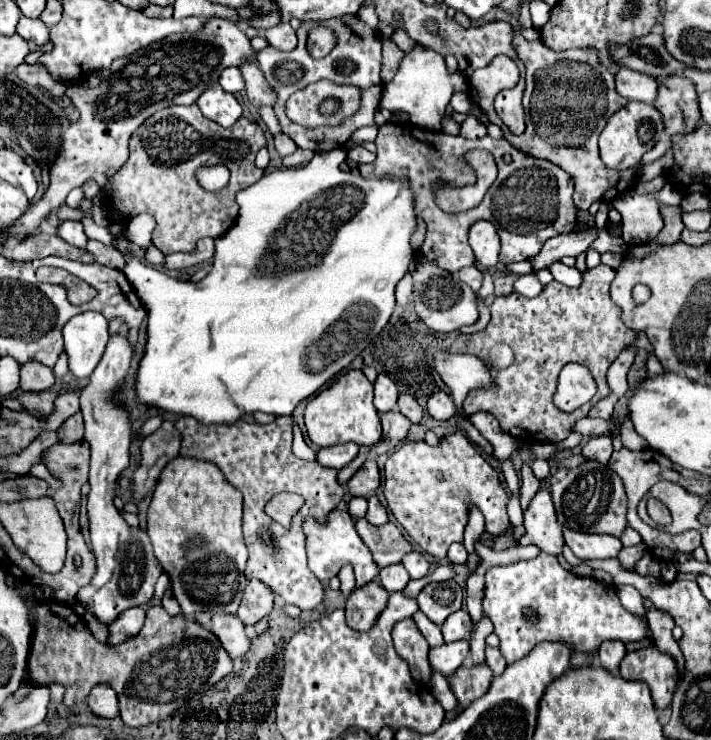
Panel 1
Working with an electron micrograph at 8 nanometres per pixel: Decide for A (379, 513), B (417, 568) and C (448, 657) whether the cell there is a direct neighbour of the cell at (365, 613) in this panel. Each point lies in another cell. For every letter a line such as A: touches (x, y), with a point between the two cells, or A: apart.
A: apart
B: apart
C: apart

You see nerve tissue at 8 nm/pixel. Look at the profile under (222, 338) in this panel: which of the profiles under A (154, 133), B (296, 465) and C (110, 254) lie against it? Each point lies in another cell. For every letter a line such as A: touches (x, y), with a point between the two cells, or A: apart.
A: touches (238, 207)
B: touches (209, 425)
C: touches (123, 256)

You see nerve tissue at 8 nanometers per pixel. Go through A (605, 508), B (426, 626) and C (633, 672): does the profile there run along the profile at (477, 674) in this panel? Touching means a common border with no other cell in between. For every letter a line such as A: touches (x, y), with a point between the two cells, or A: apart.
A: apart
B: apart
C: apart

